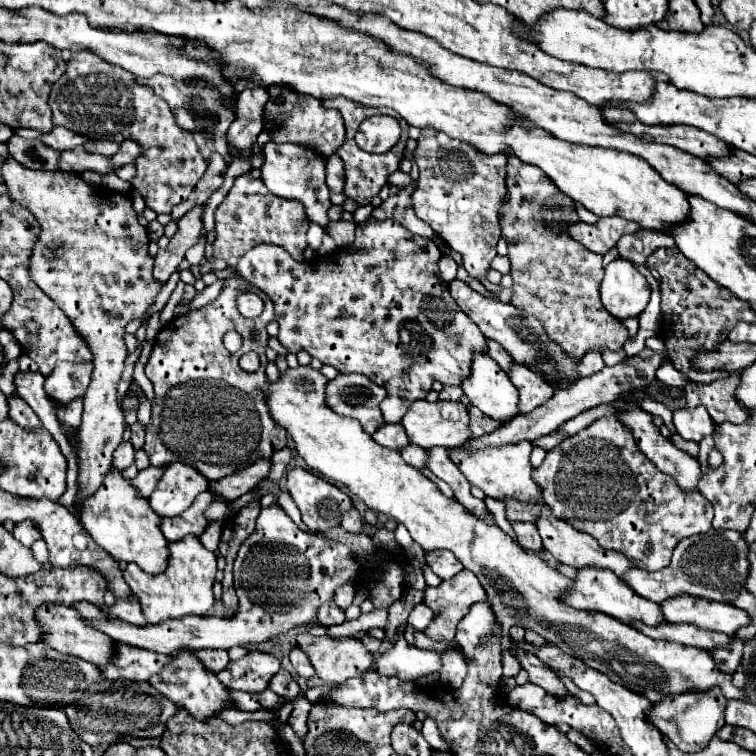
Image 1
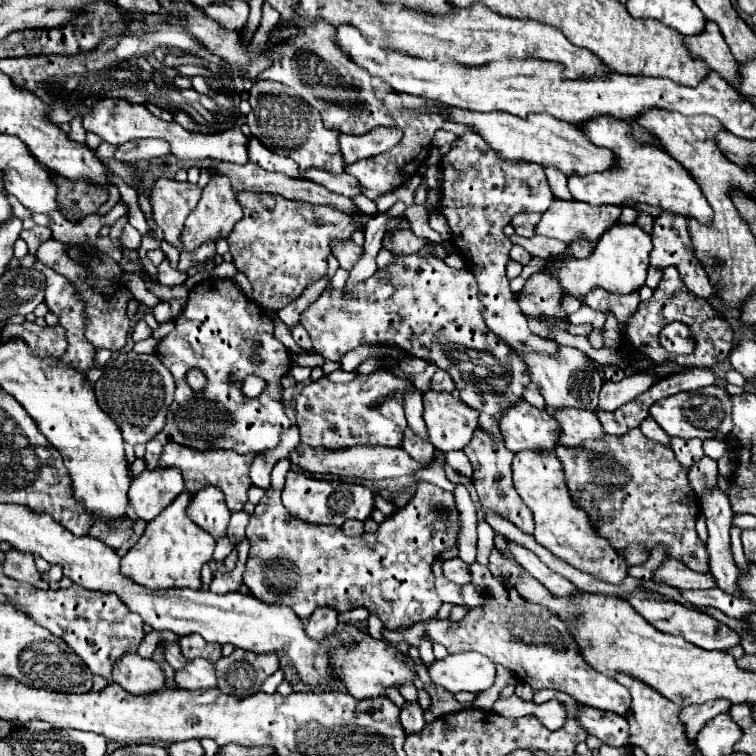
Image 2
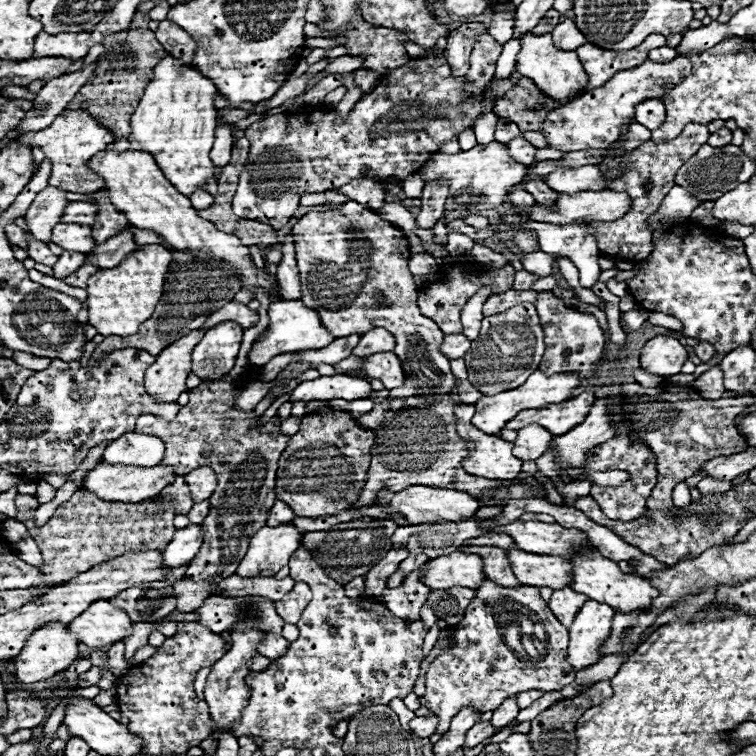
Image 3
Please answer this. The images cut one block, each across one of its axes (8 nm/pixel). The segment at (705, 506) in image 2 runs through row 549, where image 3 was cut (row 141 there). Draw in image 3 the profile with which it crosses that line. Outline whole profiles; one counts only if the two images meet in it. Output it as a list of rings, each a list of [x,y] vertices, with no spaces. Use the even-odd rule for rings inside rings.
[[[720,128],[718,132],[710,134],[708,144],[710,146],[726,146],[726,144],[730,144],[730,140],[732,140],[732,132],[728,128]]]

